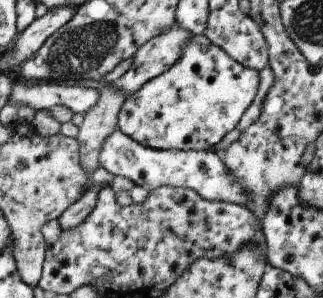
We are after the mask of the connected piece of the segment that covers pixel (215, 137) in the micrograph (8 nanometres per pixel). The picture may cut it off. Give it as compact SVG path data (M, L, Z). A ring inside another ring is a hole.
M192 36L182 46L179 58L163 74L147 81L120 106L116 128L136 143L157 150L212 150L234 129L253 101L259 84L258 72L230 59L204 36Z

